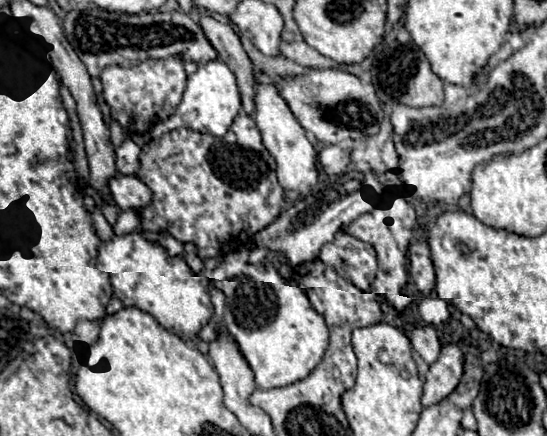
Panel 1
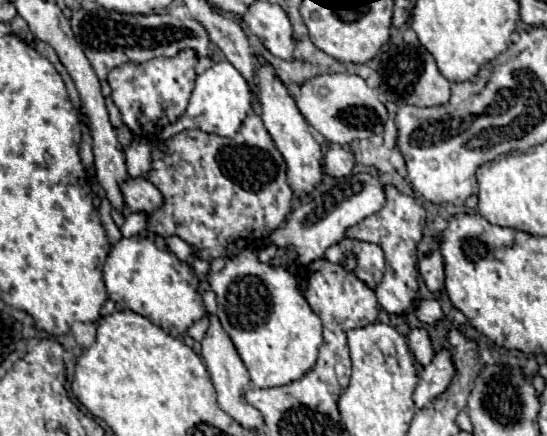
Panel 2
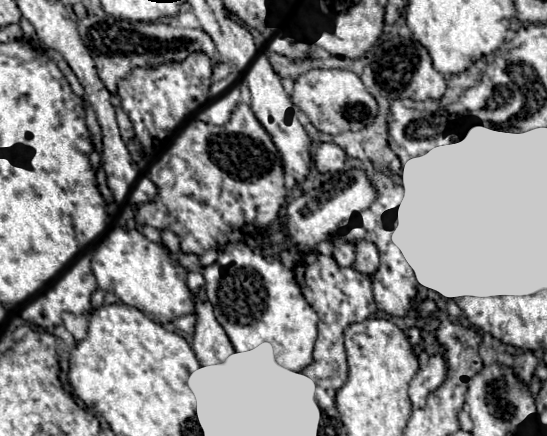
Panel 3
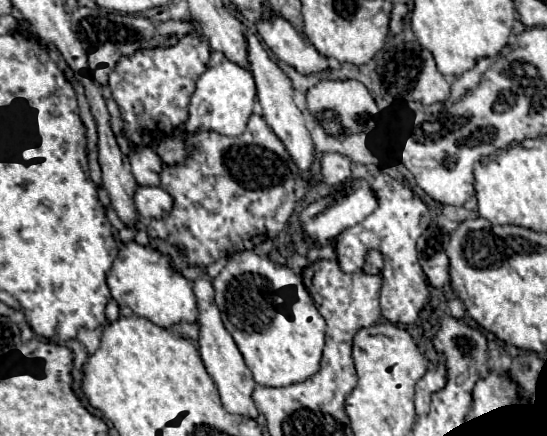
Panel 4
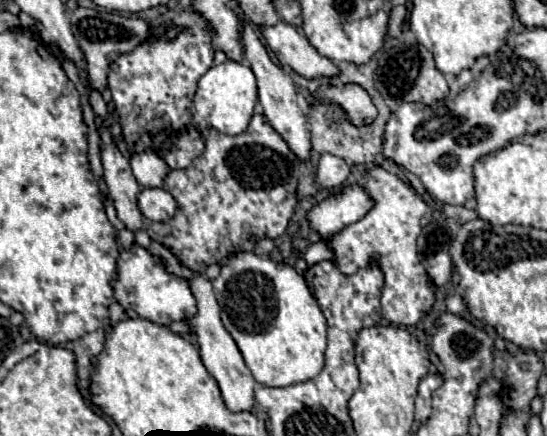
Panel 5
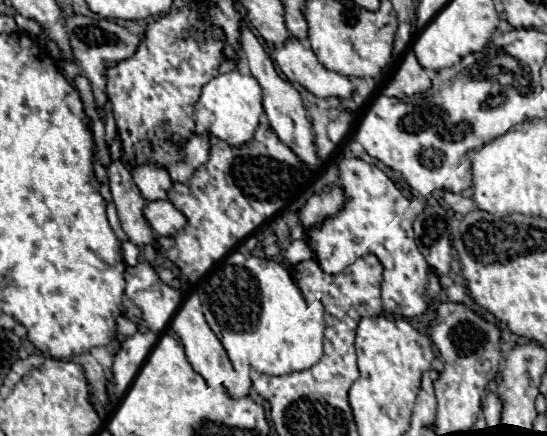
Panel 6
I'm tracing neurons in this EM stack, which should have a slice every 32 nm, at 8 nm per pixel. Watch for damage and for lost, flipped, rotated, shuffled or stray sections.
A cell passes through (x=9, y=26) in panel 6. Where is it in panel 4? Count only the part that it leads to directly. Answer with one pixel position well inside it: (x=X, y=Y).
(x=5, y=25)

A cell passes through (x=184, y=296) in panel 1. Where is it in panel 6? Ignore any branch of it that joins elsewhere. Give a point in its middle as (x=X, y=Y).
(x=148, y=301)

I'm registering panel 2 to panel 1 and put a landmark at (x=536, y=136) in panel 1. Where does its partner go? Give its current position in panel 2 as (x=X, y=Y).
(x=543, y=136)

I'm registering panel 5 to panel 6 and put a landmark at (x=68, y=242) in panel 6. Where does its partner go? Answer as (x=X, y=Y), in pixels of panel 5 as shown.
(x=66, y=232)

